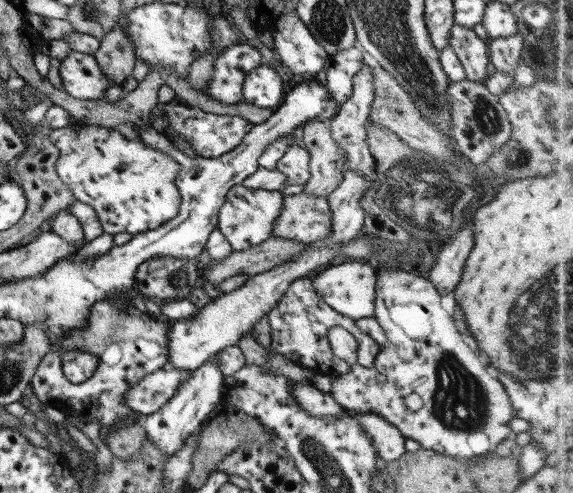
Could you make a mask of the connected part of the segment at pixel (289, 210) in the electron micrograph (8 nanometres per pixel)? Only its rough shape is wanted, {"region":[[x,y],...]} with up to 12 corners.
{"region":[[283,196],[271,237],[311,244],[331,234],[326,197]]}

